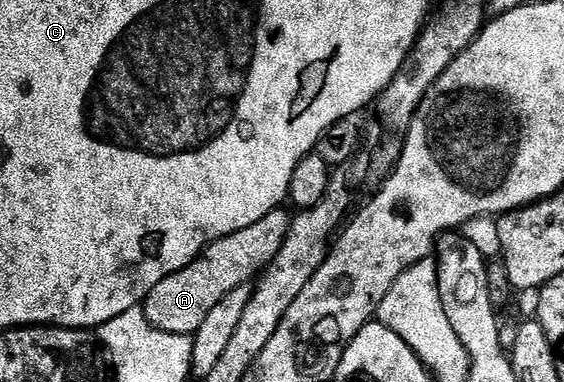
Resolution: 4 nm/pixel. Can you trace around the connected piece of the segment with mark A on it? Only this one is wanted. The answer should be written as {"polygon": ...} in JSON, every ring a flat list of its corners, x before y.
{"polygon":[[279,208,268,212,264,220,256,220,256,224,248,224,248,228,240,228,240,232,232,232,232,236,224,236,216,240,187,266,180,268,180,272,172,272,172,276,160,280,160,284,152,288,144,303,148,321,156,328,160,328,160,332,194,335,200,328,200,324,204,324,208,312,212,312,212,308,216,308,216,304,220,304,220,300,224,300,228,292,253,283,262,271,273,263,276,252,280,252,280,244,284,244,284,236,288,236,290,231,291,215,285,214,284,211,285,209]]}

